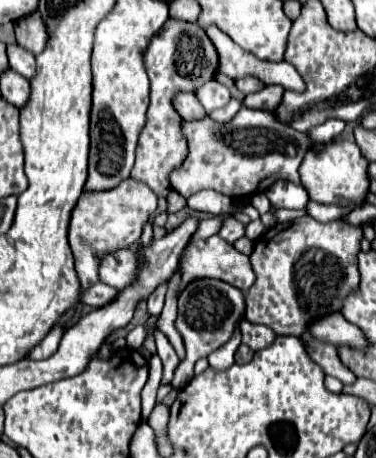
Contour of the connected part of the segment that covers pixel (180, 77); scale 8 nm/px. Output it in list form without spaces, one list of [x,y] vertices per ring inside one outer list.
[[[169,19],[163,29],[153,37],[147,53],[145,67],[151,81],[149,113],[137,143],[137,161],[131,177],[149,185],[157,197],[167,197],[171,191],[169,173],[179,167],[187,155],[187,141],[181,135],[181,117],[173,109],[171,99],[177,91],[193,91],[195,87],[213,79],[217,71],[217,53],[205,31],[197,23],[183,23]]]

